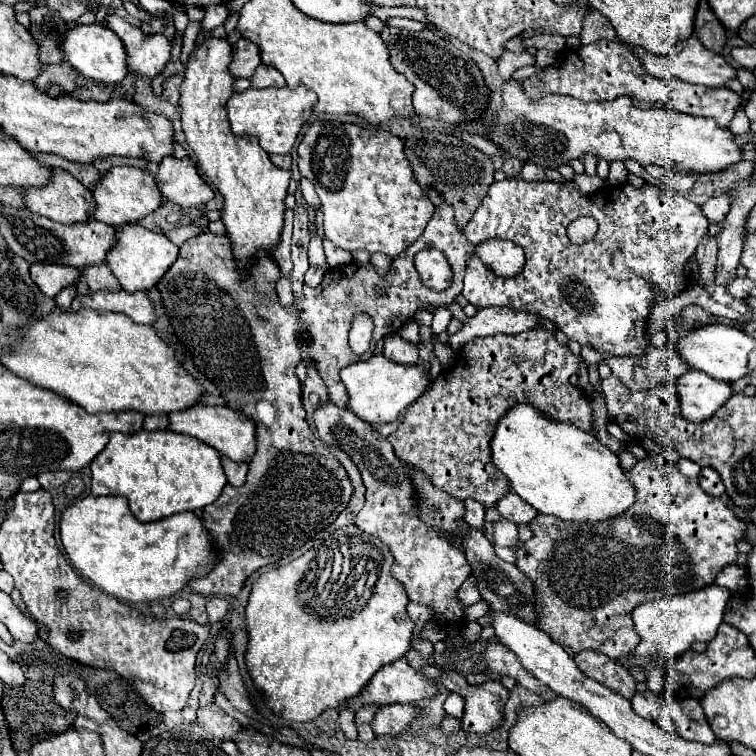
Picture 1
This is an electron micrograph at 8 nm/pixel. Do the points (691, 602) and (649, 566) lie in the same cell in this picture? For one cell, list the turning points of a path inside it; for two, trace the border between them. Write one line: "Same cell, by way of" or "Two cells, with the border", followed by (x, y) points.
Two cells, with the border (634, 625), (631, 614), (637, 606), (652, 602), (657, 598), (673, 597), (690, 591), (702, 590), (715, 583)

